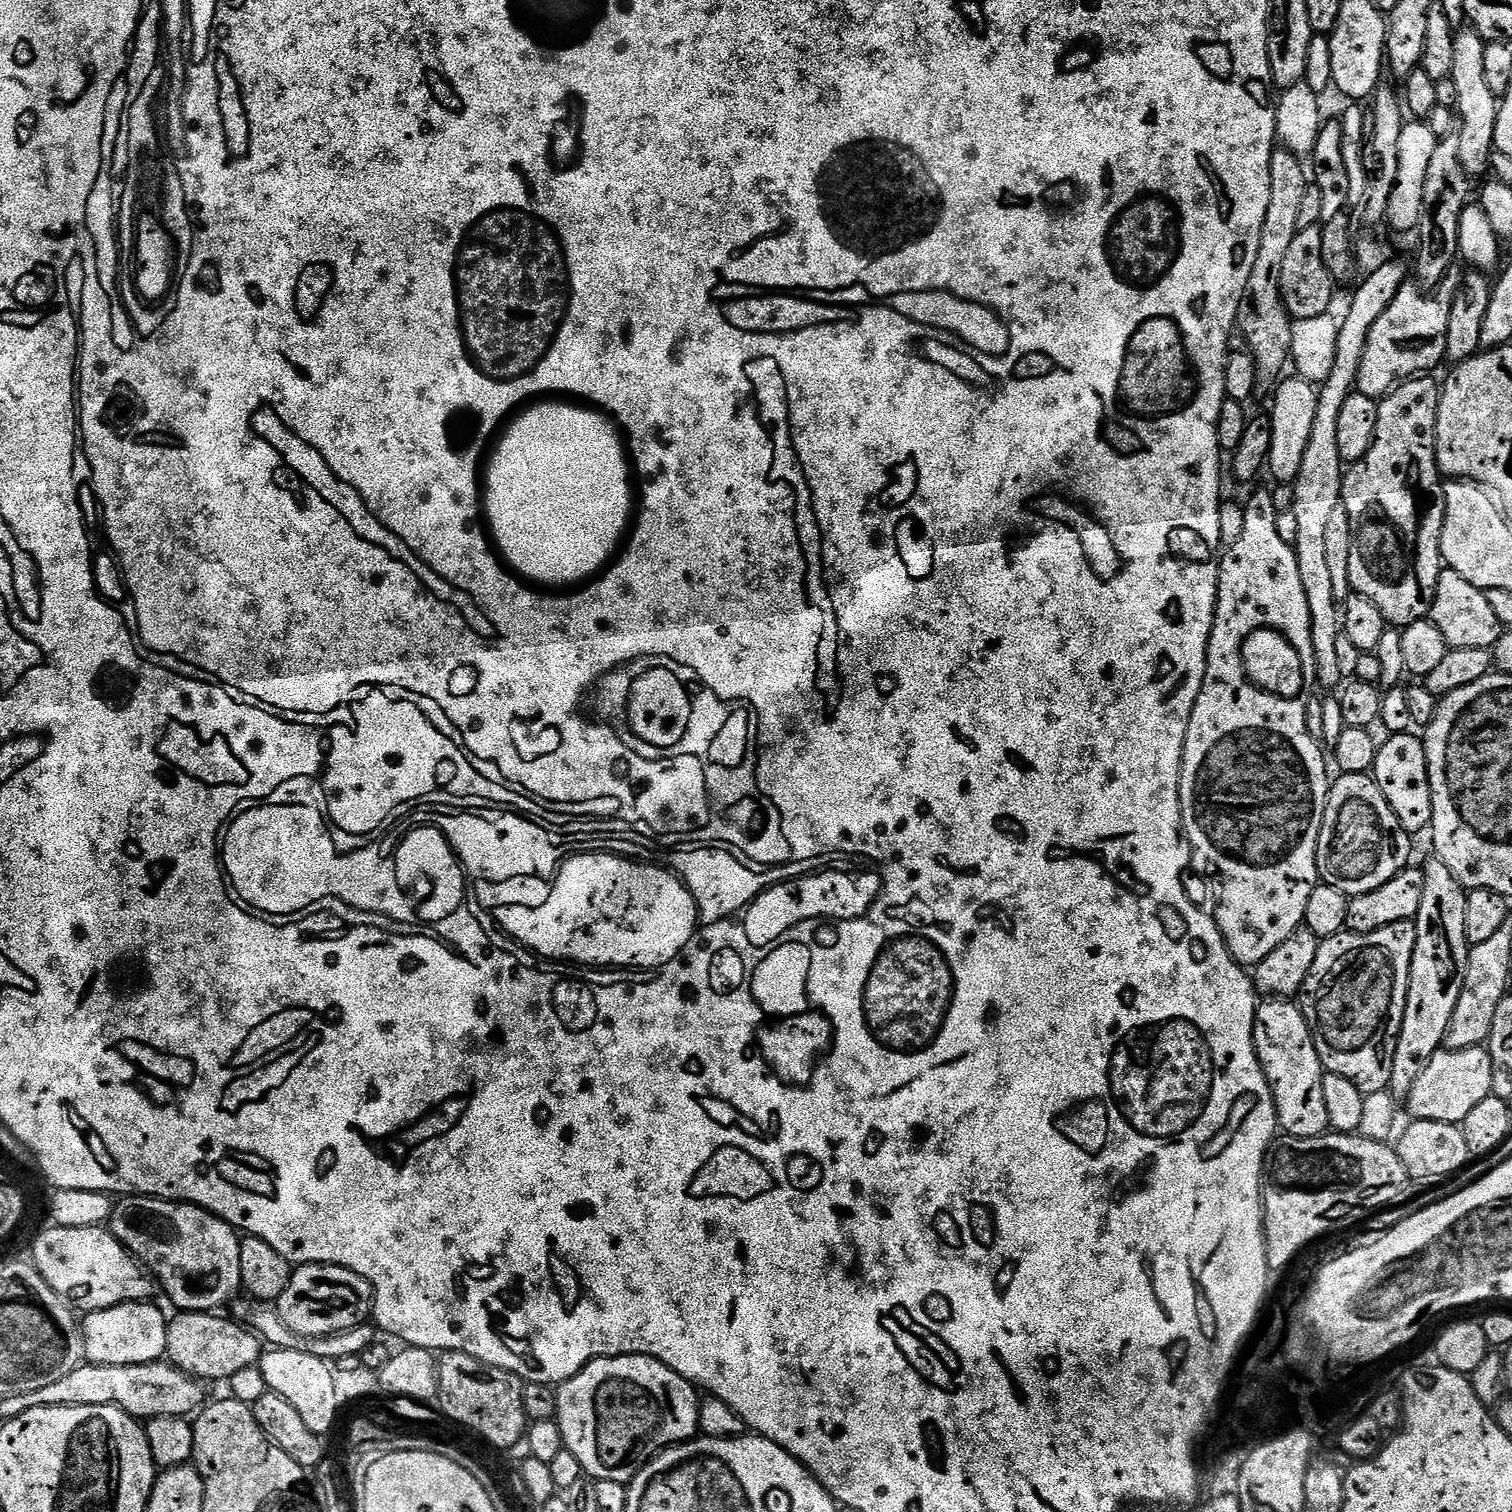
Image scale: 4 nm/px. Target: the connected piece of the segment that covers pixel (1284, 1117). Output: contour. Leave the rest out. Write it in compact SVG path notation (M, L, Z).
M1268 998L1257 1007L1256 1025L1252 1035L1256 1043L1256 1056L1264 1071L1264 1077L1272 1091L1276 1103L1276 1119L1279 1127L1289 1133L1289 1137L1305 1140L1325 1135L1329 1131L1326 1101L1322 1099L1322 1082L1325 1078L1324 1063L1320 1061L1318 1050L1312 1041L1312 1031L1304 1017L1304 1010L1299 1003L1288 998Z

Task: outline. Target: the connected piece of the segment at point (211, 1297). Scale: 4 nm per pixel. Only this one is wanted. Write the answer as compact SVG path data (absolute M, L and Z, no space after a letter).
M126 1196L117 1199L108 1215L106 1227L124 1249L135 1260L140 1261L150 1273L153 1281L168 1295L170 1303L180 1312L215 1313L225 1304L231 1305L241 1295L242 1258L237 1229L227 1224L221 1216L207 1212L196 1204L185 1204L174 1200L161 1200L155 1196Z

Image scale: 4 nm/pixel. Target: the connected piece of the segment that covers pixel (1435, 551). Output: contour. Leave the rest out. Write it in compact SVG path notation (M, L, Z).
M1425 374L1410 380L1405 380L1403 384L1397 384L1387 396L1379 401L1378 410L1378 430L1376 431L1376 441L1374 446L1360 459L1357 464L1351 465L1344 473L1344 485L1342 486L1342 507L1350 518L1350 578L1348 583L1351 591L1362 598L1370 598L1378 610L1382 610L1382 618L1385 625L1396 630L1403 630L1414 622L1425 619L1431 613L1434 594L1438 590L1438 578L1442 571L1442 557L1440 555L1440 539L1444 529L1444 519L1446 518L1446 494L1444 493L1445 481L1438 462L1436 461L1436 419L1438 418L1438 406L1440 405L1440 394L1442 391L1439 383L1432 381L1431 375Z

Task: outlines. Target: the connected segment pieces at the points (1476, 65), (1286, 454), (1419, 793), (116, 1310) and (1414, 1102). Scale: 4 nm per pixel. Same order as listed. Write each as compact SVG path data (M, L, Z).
M1471 26L1461 27L1454 38L1454 66L1450 79L1454 82L1454 90L1458 90L1455 111L1458 113L1458 126L1462 131L1464 143L1472 150L1492 148L1495 145L1496 123L1500 113L1498 98L1486 82L1485 43Z
M1295 374L1281 379L1274 389L1274 395L1271 397L1272 409L1270 409L1272 441L1267 471L1272 472L1273 478L1281 485L1291 485L1298 478L1298 470L1302 470L1302 458L1306 458L1310 430L1314 430L1314 410L1318 410L1319 397L1317 385Z
M1397 732L1387 737L1388 741L1381 743L1376 749L1376 767L1374 769L1374 779L1376 785L1382 790L1386 802L1390 802L1390 810L1402 822L1402 826L1410 834L1417 834L1429 827L1434 814L1434 802L1432 801L1432 791L1430 790L1430 774L1428 773L1428 763L1426 762L1426 750L1423 739L1412 732Z
M152 1302L119 1304L106 1310L87 1313L82 1320L84 1360L90 1364L106 1366L130 1366L164 1360L168 1351L168 1320L154 1305Z
M1487 1047L1467 1048L1457 1052L1441 1050L1422 1070L1418 1082L1414 1084L1406 1101L1409 1117L1412 1120L1446 1122L1457 1126L1463 1125L1466 1114L1482 1102L1482 1098L1493 1095L1494 1066L1492 1055Z

